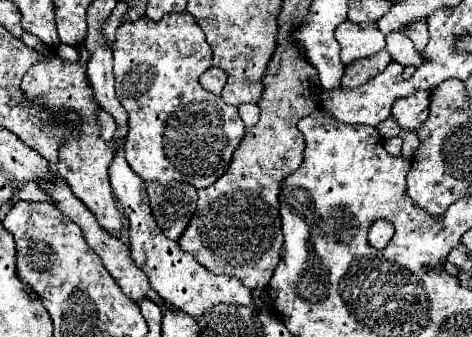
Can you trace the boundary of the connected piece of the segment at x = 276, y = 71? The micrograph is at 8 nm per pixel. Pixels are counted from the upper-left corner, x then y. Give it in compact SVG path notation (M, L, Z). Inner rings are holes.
M282 23L276 51L262 79L264 91L258 101L260 121L246 131L228 171L214 185L198 189L196 215L178 241L208 271L234 275L244 285L268 285L280 261L284 243L278 213L280 183L302 163L304 137L296 127L298 119L310 115L320 105L322 85L316 69L296 51L288 31L292 31L292 23Z

